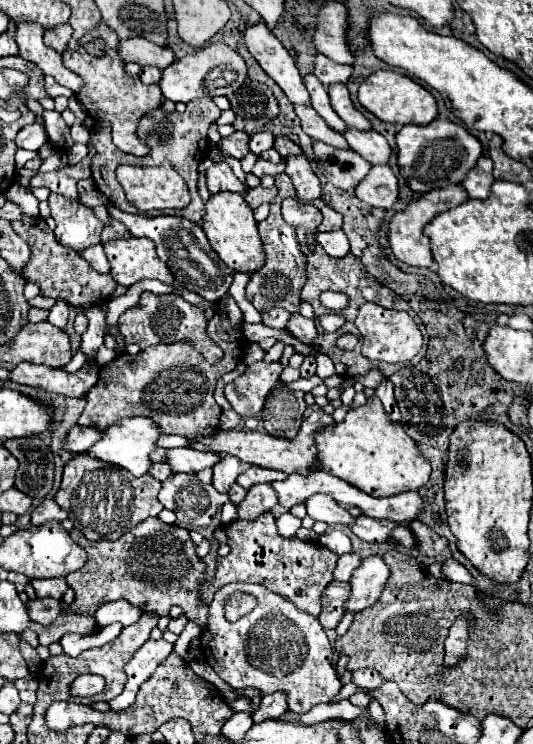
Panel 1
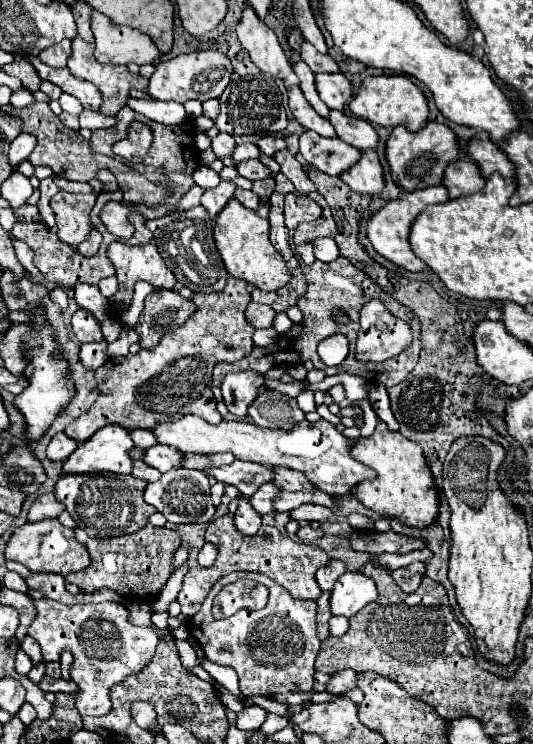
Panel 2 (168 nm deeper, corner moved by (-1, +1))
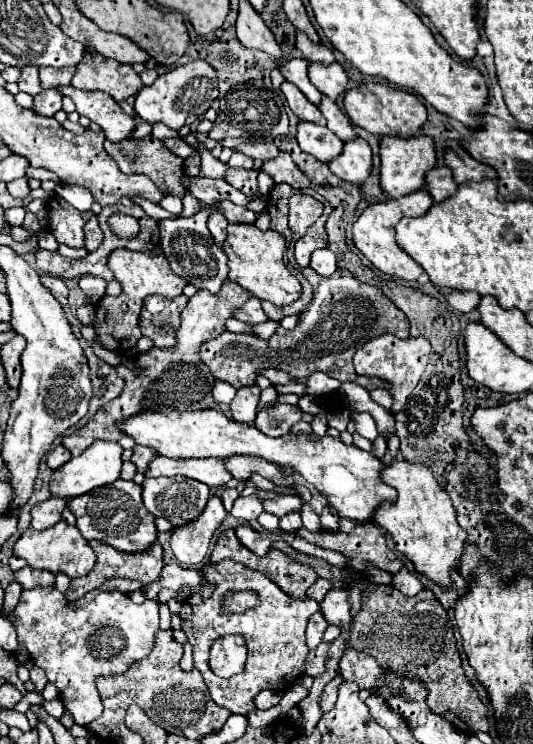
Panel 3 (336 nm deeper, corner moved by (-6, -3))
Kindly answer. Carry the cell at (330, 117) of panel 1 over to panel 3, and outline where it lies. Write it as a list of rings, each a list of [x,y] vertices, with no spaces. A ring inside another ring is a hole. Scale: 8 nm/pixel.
[[[304,58],[286,60],[286,62],[280,66],[280,72],[282,72],[282,76],[284,76],[288,82],[292,82],[294,86],[298,86],[312,104],[316,104],[316,106],[320,104],[322,94],[320,94],[318,88],[310,82],[310,78],[308,78],[308,62],[306,62]]]

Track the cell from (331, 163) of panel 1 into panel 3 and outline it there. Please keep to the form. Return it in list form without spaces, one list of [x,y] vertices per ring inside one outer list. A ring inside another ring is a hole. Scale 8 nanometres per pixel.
[[[300,122],[296,140],[306,154],[314,156],[324,164],[338,158],[344,150],[344,142],[338,140],[338,136],[334,136],[326,126],[318,126],[318,124]]]

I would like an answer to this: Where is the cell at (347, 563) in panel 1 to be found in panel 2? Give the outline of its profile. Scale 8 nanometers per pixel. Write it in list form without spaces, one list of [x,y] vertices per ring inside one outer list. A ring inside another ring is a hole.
[[[333,560],[333,562],[329,562],[327,566],[319,568],[319,570],[317,570],[317,584],[319,584],[319,588],[321,588],[323,592],[333,590],[333,584],[337,582],[337,578],[339,578],[343,572],[345,572],[345,564],[339,562],[339,560]]]

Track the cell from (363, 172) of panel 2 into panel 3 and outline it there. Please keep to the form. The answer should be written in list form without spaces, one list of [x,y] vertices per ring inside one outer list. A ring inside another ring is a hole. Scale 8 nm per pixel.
[[[350,140],[338,160],[332,160],[330,170],[352,184],[362,184],[372,174],[372,150],[366,140]]]

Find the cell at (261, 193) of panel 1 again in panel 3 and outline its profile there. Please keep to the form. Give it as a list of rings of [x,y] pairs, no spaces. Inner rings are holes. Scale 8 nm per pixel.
[[[222,200],[222,210],[226,212],[226,218],[228,218],[228,222],[254,222],[256,220],[256,212],[252,212],[252,210],[248,210],[246,206],[238,206],[238,204],[234,204],[234,202],[230,202],[230,200]]]

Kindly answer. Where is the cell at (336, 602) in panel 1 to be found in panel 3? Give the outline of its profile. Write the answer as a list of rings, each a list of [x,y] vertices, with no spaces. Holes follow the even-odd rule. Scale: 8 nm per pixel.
[[[316,612],[310,622],[308,622],[308,628],[306,628],[306,644],[308,648],[316,648],[320,642],[322,642],[322,636],[324,636],[324,630],[328,628],[328,622],[324,618],[322,612]]]

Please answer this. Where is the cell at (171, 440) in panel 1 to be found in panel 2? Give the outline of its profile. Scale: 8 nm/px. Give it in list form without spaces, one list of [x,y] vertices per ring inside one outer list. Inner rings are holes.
[[[131,430],[131,440],[133,440],[133,444],[135,444],[137,448],[149,448],[149,446],[157,444],[155,436],[149,434],[147,430]]]

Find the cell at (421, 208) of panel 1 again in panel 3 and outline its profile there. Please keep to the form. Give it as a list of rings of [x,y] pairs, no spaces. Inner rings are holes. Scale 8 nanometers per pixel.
[[[418,190],[414,194],[402,196],[402,198],[390,198],[386,202],[378,202],[374,206],[368,206],[360,218],[356,220],[354,228],[352,228],[352,236],[354,236],[354,244],[356,248],[384,274],[402,278],[402,280],[418,280],[418,276],[424,272],[424,268],[414,262],[398,244],[396,244],[396,224],[404,218],[404,216],[422,216],[430,210],[432,206],[432,198],[426,190]]]

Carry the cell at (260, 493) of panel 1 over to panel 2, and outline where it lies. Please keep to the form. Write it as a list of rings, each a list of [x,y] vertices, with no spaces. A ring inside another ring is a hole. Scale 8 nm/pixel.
[[[241,498],[239,502],[239,508],[235,512],[235,526],[245,536],[255,536],[255,532],[261,528],[261,516],[253,510],[247,498]]]

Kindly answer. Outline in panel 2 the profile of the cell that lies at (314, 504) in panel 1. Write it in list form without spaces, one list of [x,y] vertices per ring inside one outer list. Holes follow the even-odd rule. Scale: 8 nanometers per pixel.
[[[271,468],[273,470],[273,484],[279,484],[287,492],[299,492],[299,490],[313,490],[313,484],[301,476],[297,470],[289,468]]]

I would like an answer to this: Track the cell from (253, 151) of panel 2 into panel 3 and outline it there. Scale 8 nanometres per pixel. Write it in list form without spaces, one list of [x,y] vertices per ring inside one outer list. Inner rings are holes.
[[[234,152],[234,154],[232,154],[232,158],[228,160],[228,166],[238,166],[238,168],[254,168],[254,166],[256,166],[256,162],[254,162],[250,156],[242,154],[242,152]]]

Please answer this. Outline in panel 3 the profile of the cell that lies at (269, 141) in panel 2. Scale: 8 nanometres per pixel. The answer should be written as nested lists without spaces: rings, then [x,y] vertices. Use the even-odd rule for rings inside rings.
[[[248,142],[248,144],[236,146],[236,150],[246,152],[246,156],[252,156],[254,160],[260,160],[260,162],[264,162],[268,158],[276,158],[280,154],[276,144],[272,144],[272,142]]]

